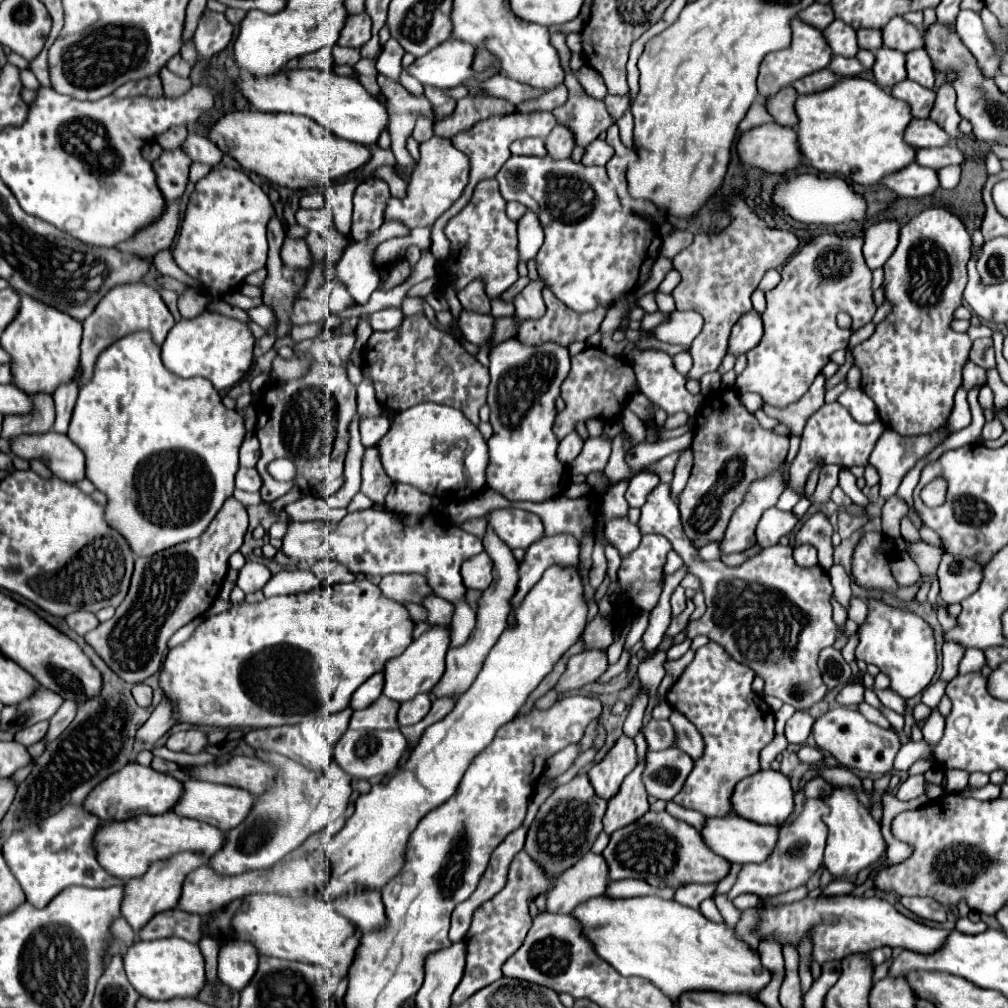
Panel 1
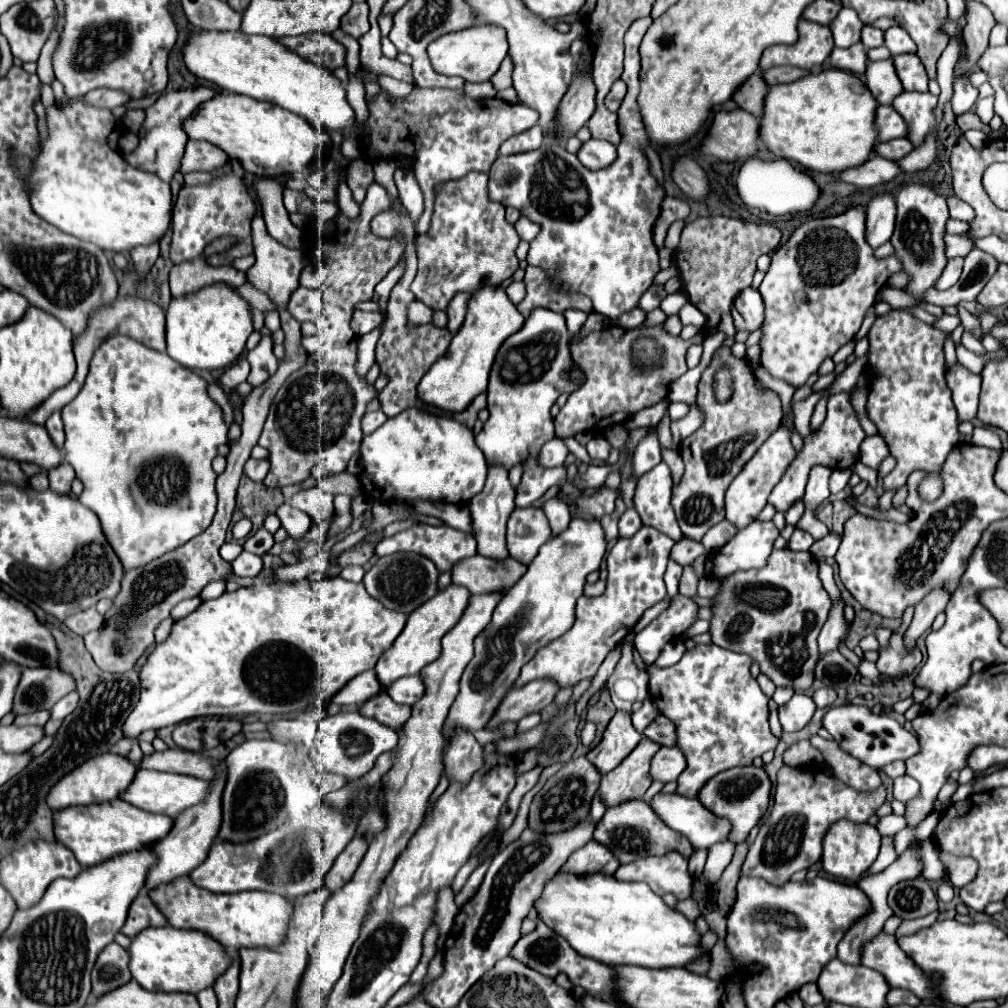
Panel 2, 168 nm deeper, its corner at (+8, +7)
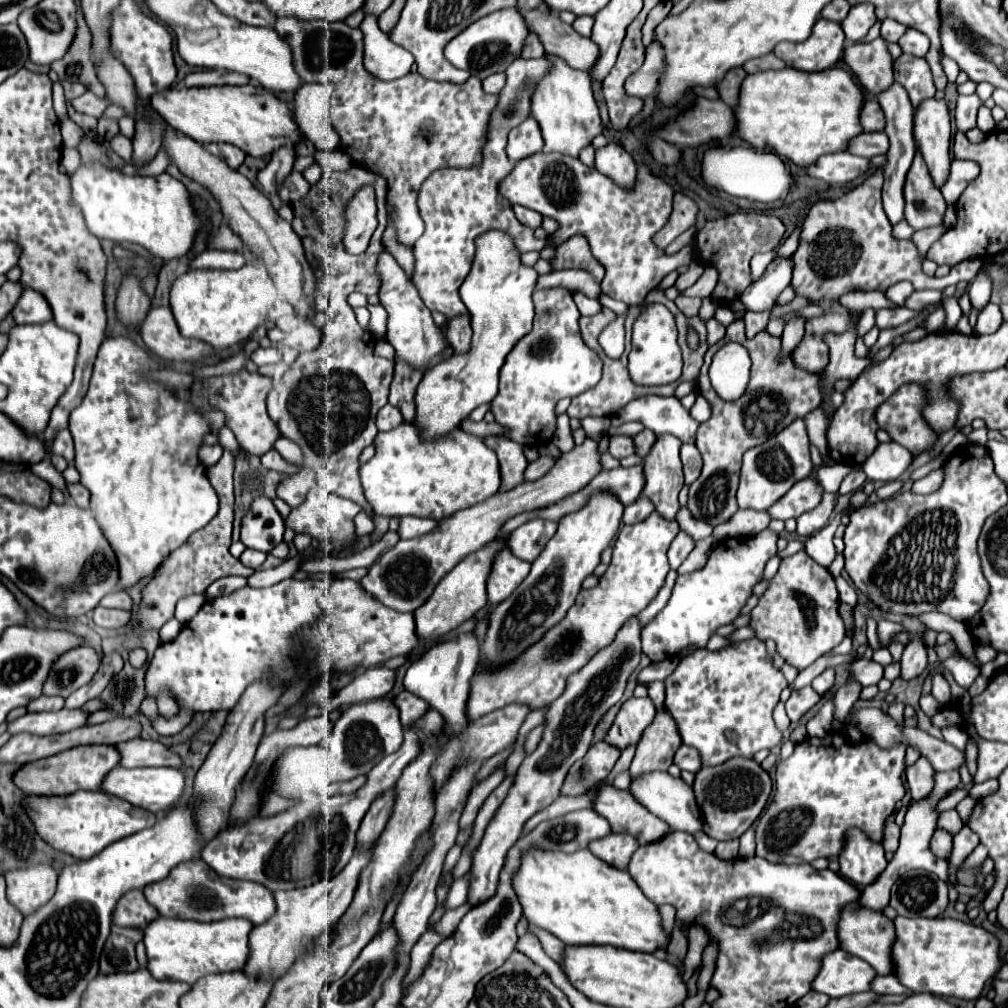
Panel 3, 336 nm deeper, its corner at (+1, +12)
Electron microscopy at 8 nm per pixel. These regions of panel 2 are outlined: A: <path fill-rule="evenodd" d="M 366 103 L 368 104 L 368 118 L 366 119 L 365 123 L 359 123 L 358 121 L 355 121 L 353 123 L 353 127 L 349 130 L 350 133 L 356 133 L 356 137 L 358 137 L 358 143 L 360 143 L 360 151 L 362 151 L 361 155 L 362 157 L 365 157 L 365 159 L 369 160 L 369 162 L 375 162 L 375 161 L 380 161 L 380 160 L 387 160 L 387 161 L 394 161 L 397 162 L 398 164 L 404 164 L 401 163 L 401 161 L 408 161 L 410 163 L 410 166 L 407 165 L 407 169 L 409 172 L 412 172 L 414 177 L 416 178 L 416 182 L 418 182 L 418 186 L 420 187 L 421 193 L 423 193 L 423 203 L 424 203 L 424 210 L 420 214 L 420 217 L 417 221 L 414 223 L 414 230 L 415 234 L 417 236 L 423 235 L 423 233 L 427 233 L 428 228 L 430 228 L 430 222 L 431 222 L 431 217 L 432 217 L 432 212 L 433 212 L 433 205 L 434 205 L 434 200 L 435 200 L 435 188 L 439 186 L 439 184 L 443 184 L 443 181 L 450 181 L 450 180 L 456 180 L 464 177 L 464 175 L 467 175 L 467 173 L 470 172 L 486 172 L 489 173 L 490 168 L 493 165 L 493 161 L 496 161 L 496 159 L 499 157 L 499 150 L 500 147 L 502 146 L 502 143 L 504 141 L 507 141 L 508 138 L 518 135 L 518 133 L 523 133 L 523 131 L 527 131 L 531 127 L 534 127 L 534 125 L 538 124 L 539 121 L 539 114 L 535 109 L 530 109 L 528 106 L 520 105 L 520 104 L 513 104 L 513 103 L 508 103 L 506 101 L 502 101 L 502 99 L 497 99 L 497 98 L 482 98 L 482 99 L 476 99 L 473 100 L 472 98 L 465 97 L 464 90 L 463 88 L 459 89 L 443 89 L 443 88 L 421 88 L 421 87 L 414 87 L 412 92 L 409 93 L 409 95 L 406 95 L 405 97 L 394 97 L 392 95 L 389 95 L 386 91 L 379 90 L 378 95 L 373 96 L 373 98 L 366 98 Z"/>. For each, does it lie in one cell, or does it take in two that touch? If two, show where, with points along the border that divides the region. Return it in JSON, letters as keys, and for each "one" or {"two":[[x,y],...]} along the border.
{"A":"one"}

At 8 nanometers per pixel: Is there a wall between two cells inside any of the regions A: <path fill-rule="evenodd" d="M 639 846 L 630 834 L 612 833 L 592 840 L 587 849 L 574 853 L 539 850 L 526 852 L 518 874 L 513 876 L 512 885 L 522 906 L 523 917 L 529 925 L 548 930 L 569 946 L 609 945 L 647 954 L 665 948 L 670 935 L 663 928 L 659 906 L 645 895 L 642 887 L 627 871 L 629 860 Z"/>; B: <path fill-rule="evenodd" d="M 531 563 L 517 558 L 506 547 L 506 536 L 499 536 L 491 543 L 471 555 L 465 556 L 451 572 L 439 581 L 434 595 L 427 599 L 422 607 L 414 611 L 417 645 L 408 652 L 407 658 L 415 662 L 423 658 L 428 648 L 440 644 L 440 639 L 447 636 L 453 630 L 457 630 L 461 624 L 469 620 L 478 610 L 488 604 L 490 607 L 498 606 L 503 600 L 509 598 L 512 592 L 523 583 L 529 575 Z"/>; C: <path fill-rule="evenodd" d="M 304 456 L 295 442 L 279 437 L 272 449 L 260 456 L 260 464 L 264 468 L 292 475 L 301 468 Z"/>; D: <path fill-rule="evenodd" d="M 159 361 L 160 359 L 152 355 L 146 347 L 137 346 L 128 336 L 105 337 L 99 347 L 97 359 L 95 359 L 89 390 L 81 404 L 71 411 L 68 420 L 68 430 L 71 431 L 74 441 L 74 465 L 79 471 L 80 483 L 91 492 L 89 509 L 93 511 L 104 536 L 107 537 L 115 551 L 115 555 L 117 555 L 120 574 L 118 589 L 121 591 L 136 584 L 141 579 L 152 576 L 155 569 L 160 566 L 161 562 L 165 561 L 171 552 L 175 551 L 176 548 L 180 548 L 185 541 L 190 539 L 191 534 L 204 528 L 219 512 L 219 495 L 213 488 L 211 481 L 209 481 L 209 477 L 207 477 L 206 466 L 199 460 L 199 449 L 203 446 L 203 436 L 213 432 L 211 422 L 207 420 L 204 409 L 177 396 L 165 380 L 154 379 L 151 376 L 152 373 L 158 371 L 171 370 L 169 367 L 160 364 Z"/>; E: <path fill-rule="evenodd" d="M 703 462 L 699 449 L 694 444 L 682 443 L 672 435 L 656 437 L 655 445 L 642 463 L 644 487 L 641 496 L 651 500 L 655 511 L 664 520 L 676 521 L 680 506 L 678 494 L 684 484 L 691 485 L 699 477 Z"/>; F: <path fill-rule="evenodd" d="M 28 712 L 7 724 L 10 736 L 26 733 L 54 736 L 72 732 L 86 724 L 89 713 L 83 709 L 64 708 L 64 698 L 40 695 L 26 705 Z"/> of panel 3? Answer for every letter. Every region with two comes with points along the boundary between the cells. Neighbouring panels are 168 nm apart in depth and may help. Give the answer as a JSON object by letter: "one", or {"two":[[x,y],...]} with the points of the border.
{"A":{"two":[[587,849],[610,865],[626,869]]},"B":{"two":[[505,547],[500,548],[491,559],[490,569],[485,580],[485,590],[489,603]]},"C":{"two":[[272,449],[275,449],[298,468]]},"D":"one","E":{"two":[[682,443],[679,449],[679,459],[684,483]]},"F":{"two":[[63,708],[50,711],[28,712]]}}

